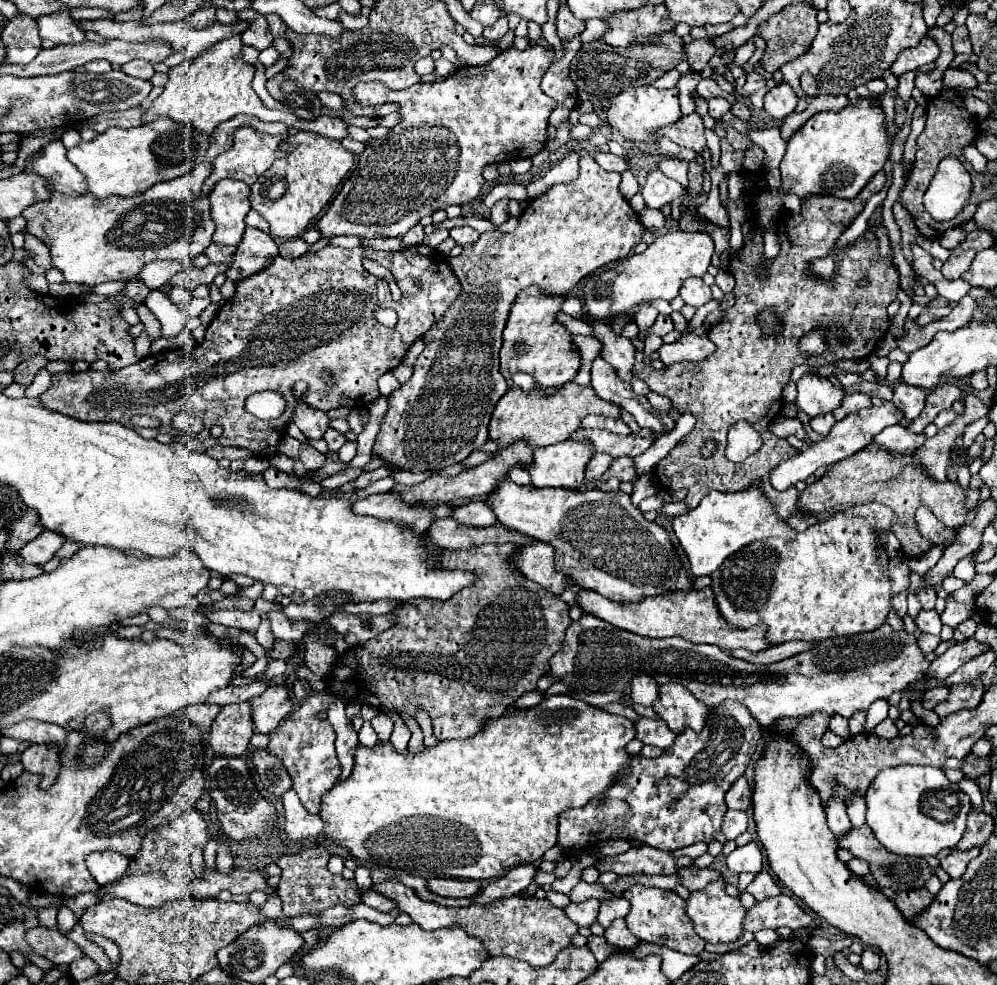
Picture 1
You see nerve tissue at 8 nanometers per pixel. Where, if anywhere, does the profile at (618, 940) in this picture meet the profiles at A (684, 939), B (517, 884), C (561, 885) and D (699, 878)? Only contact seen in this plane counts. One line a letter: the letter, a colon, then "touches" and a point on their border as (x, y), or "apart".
A: touches (630, 931)
B: apart
C: apart
D: apart

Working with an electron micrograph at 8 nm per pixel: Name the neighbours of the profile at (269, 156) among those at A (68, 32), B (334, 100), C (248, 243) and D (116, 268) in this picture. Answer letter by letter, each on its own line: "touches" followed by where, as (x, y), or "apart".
A: apart
B: apart
C: apart
D: touches (205, 180)

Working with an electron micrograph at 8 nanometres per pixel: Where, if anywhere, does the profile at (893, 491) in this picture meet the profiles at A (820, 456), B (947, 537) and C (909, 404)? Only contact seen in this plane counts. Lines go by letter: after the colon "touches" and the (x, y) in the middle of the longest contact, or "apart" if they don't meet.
A: touches (852, 455)
B: touches (934, 516)
C: apart

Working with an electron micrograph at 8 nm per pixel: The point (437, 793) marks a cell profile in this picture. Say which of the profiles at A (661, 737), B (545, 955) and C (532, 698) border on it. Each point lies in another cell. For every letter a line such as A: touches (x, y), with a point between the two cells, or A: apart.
A: touches (634, 729)
B: touches (381, 867)
C: touches (528, 707)

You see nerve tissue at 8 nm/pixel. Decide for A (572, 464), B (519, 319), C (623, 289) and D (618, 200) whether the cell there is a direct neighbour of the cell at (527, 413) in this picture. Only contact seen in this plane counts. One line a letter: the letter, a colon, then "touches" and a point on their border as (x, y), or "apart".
A: touches (552, 444)
B: touches (565, 382)
C: apart
D: touches (493, 410)

